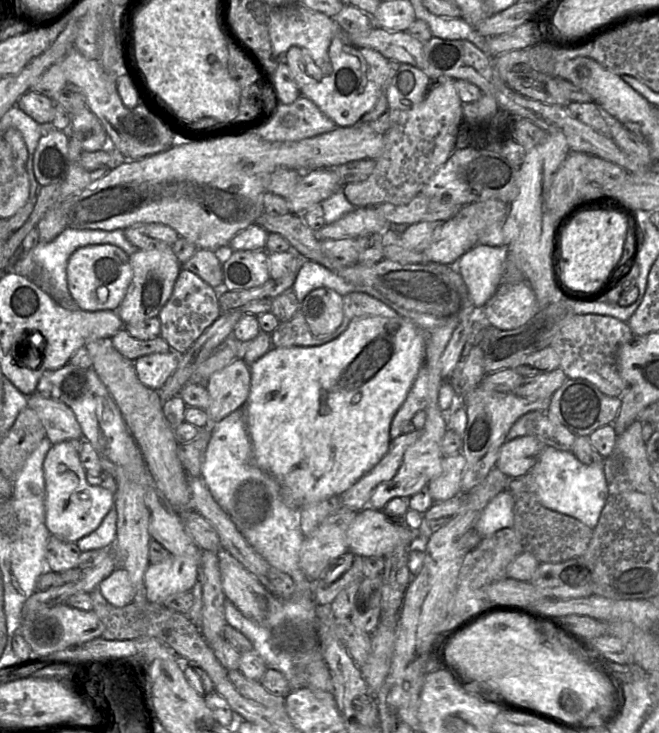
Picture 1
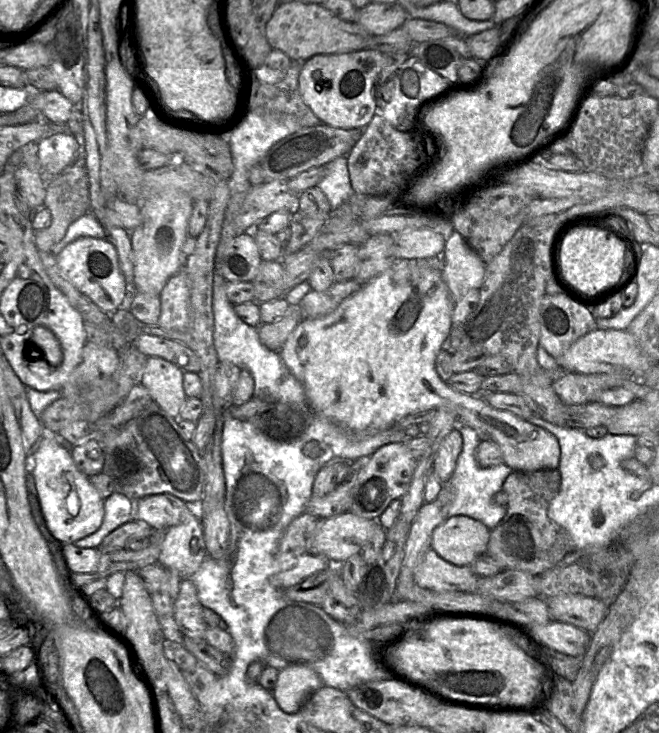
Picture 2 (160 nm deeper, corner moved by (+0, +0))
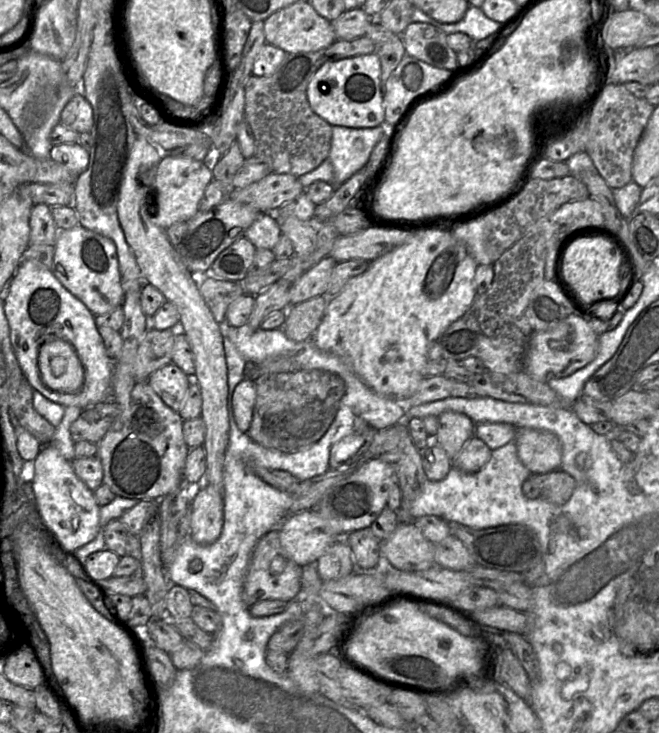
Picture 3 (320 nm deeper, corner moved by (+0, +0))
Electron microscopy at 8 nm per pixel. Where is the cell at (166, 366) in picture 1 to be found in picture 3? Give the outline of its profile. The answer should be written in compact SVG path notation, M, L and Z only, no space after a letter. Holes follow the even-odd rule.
M170 363L153 372L147 381L166 405L176 412L180 411L190 387L191 376Z

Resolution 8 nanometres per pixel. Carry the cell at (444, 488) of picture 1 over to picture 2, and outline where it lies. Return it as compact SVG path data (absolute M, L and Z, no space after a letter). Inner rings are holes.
M458 426L443 439L432 464L432 471L445 484L452 476L463 445Z

